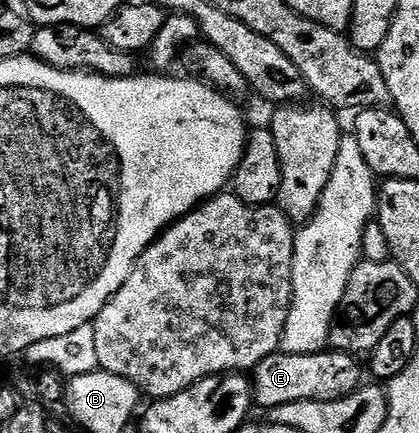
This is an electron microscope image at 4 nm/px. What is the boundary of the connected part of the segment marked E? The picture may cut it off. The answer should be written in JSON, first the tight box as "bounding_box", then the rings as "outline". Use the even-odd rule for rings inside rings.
{"bounding_box":[253,348,364,411],"outline":[[[330,348],[316,354],[277,353],[265,356],[253,371],[253,402],[256,407],[264,406],[264,411],[281,408],[281,404],[297,404],[301,400],[332,402],[349,396],[364,385],[360,359],[354,354],[346,354]]]}

